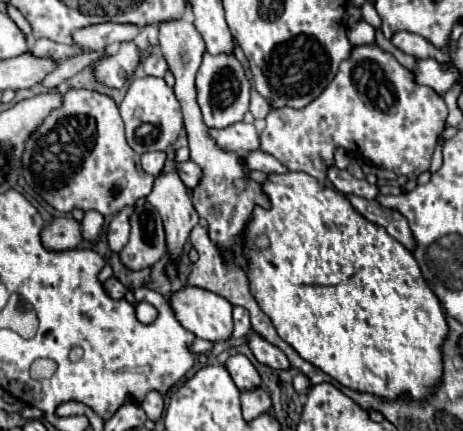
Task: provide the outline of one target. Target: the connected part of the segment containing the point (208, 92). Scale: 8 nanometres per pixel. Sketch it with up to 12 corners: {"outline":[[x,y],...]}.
{"outline":[[203,54],[197,104],[209,128],[249,110],[251,82],[235,54]]}

